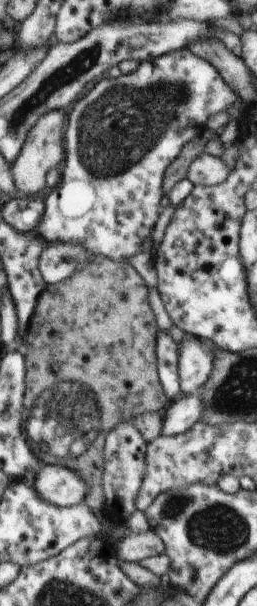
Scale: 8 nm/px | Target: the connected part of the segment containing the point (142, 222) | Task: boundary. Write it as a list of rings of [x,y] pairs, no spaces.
[[[188,48],[139,61],[139,67],[129,75],[101,79],[69,113],[63,141],[65,167],[57,187],[44,195],[45,211],[35,232],[47,245],[59,241],[83,243],[95,256],[129,262],[130,256],[142,251],[141,245],[150,237],[162,211],[166,169],[177,159],[185,143],[206,131],[209,117],[226,111],[239,100],[217,69]]]

